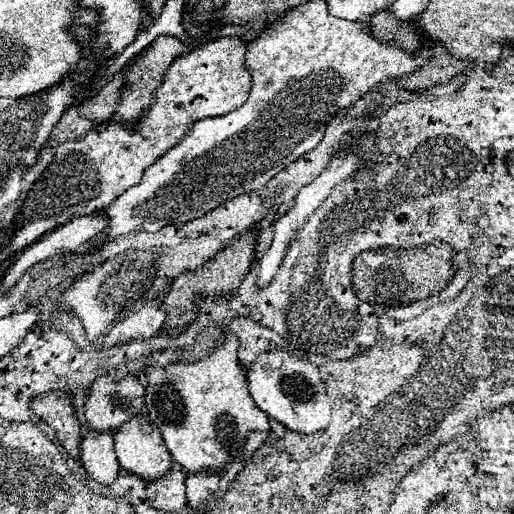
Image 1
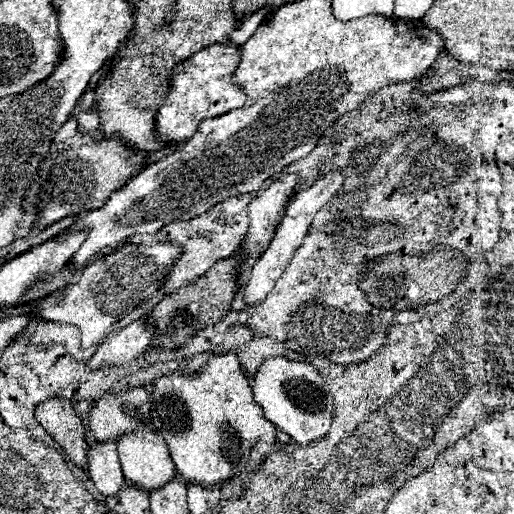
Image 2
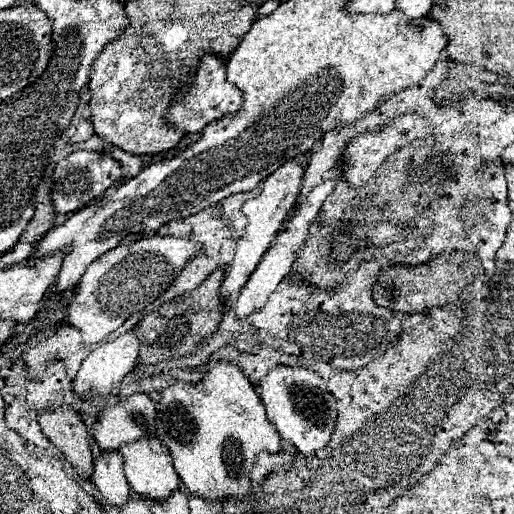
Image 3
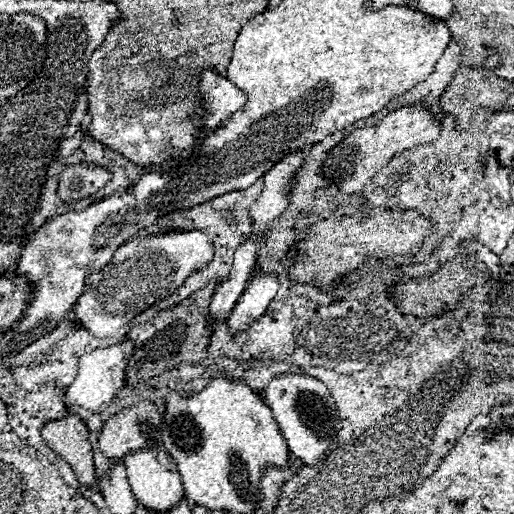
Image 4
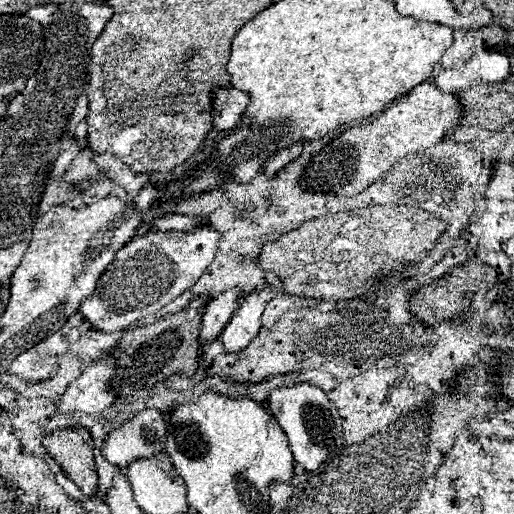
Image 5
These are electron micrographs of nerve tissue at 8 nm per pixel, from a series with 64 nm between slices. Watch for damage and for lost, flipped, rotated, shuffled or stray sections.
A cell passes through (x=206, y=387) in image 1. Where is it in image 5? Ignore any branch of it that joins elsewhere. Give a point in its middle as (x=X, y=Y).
(x=229, y=451)

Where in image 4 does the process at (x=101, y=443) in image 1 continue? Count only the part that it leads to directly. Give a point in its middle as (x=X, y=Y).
(x=120, y=498)

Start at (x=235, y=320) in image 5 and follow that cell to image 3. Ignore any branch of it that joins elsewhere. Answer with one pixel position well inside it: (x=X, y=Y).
(x=276, y=265)

